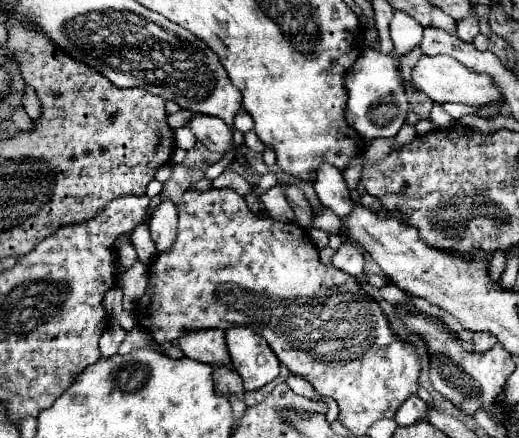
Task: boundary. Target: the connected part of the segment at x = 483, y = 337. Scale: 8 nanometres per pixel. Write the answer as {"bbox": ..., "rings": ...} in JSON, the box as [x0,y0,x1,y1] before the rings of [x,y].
{"bbox":[474,331,498,352],"rings":[[[476,331],[476,333],[474,333],[474,350],[475,350],[475,352],[488,351],[497,342],[498,342],[497,338],[492,337],[492,333],[482,333],[482,331]]]}

